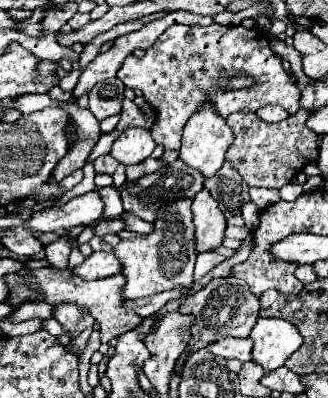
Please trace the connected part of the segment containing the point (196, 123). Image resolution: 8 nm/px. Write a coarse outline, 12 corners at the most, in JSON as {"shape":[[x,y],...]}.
{"shape":[[206,103],[182,133],[180,159],[210,179],[232,143]]}

